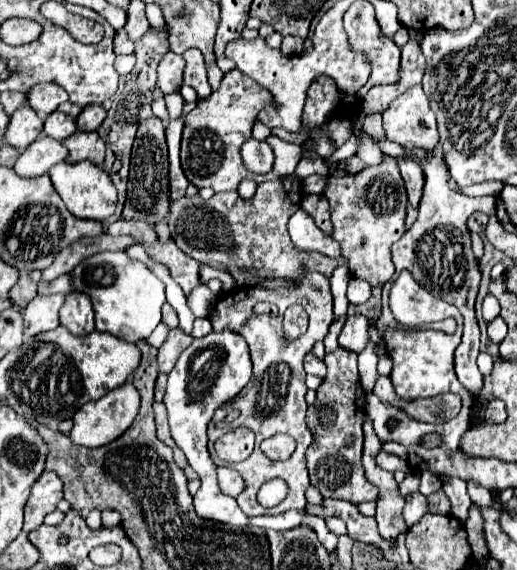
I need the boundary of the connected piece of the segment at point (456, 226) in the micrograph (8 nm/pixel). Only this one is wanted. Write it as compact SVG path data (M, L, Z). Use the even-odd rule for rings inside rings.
M434 151L426 153L422 171L424 171L424 189L420 199L420 213L416 223L392 245L392 261L396 265L396 275L391 277L382 288L381 314L376 321L376 327L380 335L384 335L386 327L398 327L398 321L394 319L389 308L389 294L398 275L404 269L410 271L412 277L420 285L424 285L424 289L428 289L434 297L440 297L460 309L464 317L464 335L460 347L456 349L456 377L470 391L470 395L476 397L484 385L482 373L476 367L480 331L474 317L474 301L478 295L482 273L480 273L478 259L472 253L472 241L470 241L470 231L466 227L466 219L475 211L486 212L489 216L494 215L496 198L494 196L466 197L462 193L452 191L446 179L446 165L434 157ZM440 247L442 247L442 281L440 281Z

